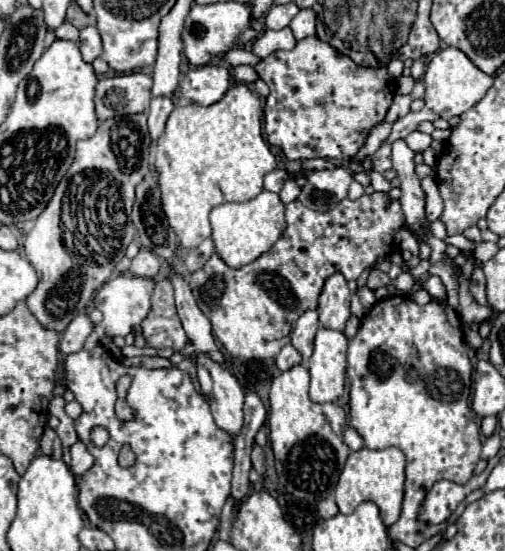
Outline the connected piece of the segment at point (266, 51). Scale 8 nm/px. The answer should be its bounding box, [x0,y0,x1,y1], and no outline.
[254,27,296,59]

